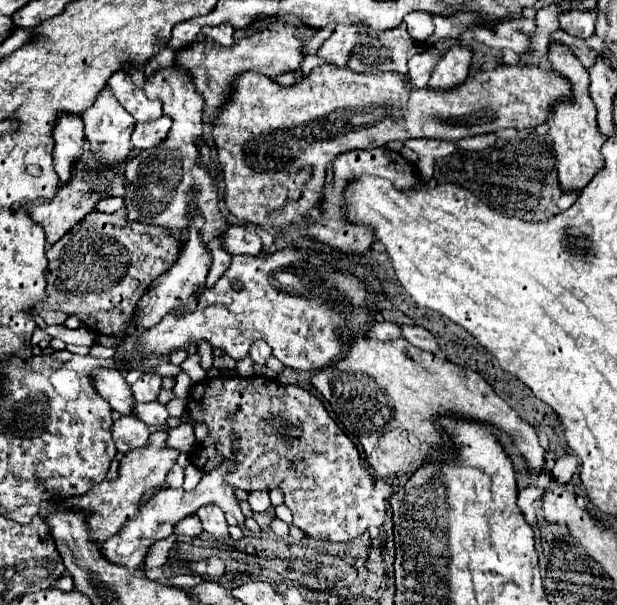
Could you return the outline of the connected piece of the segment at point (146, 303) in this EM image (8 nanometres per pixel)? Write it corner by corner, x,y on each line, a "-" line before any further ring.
196,212
192,222
190,222
190,228
188,228
188,242
184,244
178,260
174,262
174,266
162,274
160,278
156,278
156,282
152,282
152,286
144,292
144,296
140,298
140,302
136,304
136,312
134,312
134,326
138,330
144,330
144,328
152,328
156,326
168,312
188,312
188,310
194,310
196,308
196,300
198,296
204,292
204,284
206,284
206,274
208,274
208,266
210,266
210,256
208,256
208,250
206,250
206,244
200,242
200,228
202,228
202,222
204,218
200,218
200,214

